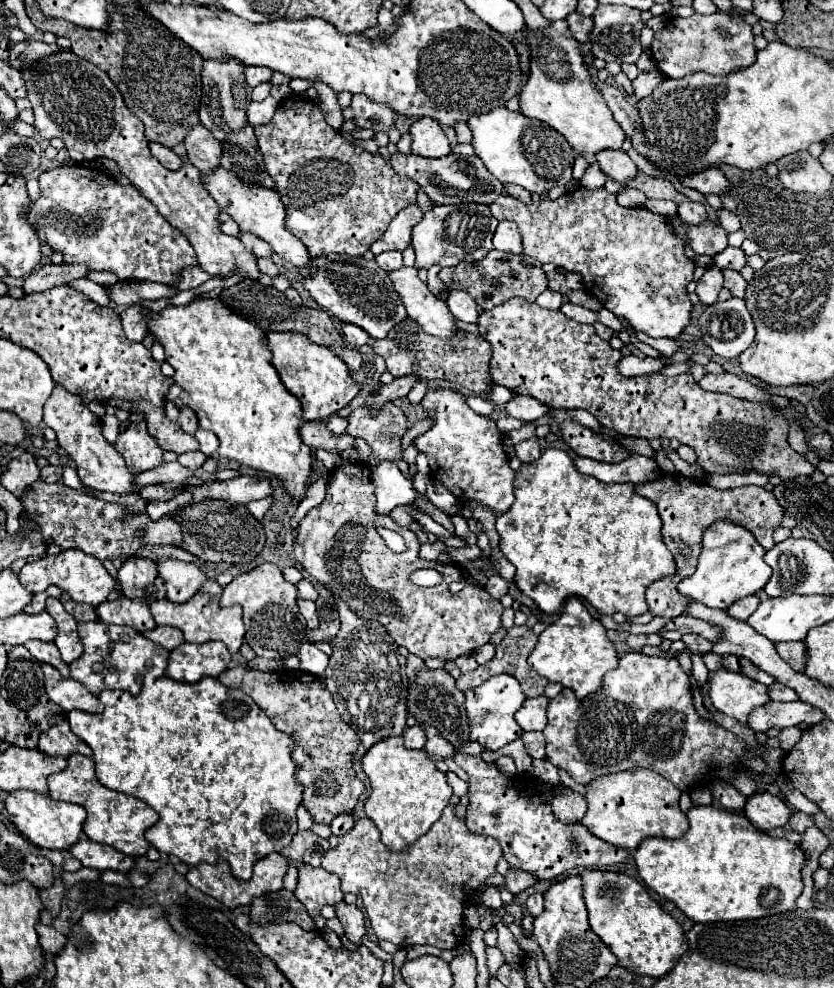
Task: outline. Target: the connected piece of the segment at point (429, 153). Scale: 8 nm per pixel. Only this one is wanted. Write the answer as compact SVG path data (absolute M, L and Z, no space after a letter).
M420 118L410 126L412 152L426 158L442 158L450 154L450 142L440 124L432 118Z

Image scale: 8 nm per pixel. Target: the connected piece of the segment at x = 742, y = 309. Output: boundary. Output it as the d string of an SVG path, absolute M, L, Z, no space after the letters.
M728 298L706 306L696 318L702 340L722 358L738 358L754 340L754 322L744 298Z

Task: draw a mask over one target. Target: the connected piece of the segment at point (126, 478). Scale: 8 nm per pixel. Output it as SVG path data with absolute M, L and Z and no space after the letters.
M56 384L52 396L44 404L44 424L56 432L60 448L64 448L66 454L76 462L76 472L86 486L100 492L118 494L132 490L132 474L126 470L124 458L118 454L118 450L114 450L114 444L102 436L102 418L90 412L78 396L70 394L60 384Z

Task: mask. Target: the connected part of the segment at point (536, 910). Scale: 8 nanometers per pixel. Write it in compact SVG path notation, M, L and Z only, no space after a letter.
M536 892L528 898L526 912L532 916L538 916L538 914L542 914L542 910L544 910L544 896L542 896L542 892Z

